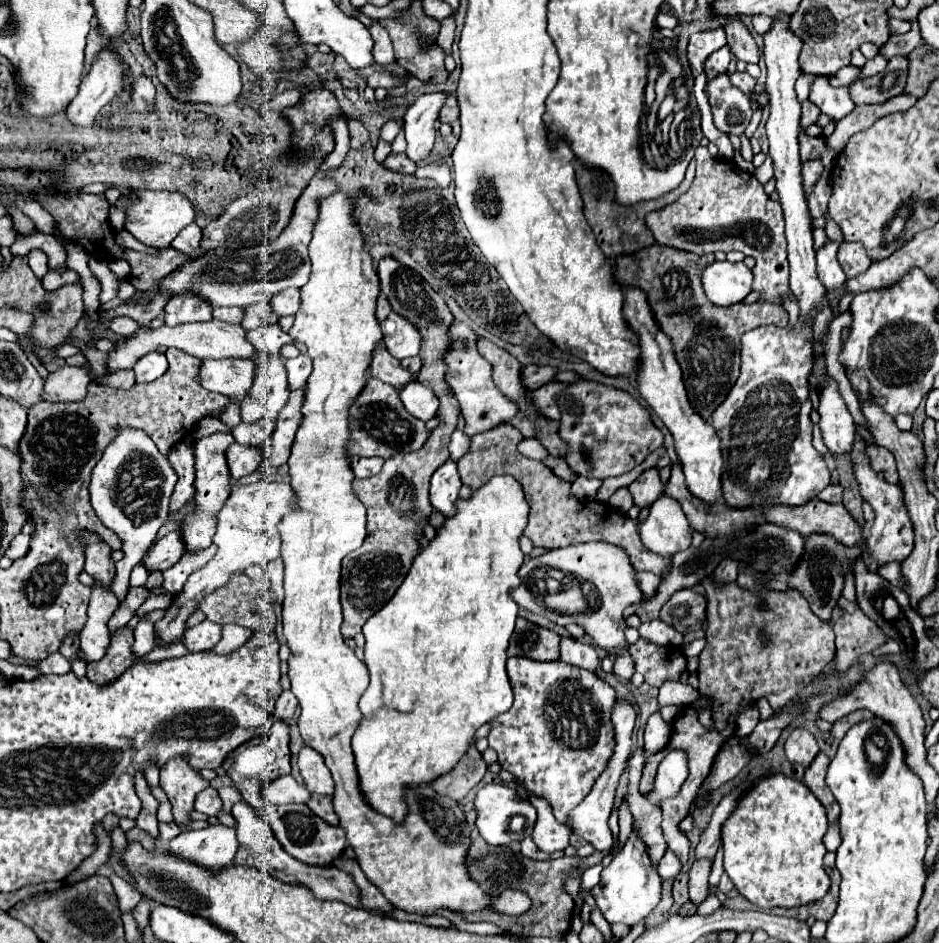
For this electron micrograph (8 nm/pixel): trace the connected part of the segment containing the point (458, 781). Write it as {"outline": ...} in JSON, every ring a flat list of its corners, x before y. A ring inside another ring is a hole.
{"outline":[[475,746,469,748,469,754,457,764,457,770,453,774,445,774,445,778,437,778,437,782,431,782,429,786,437,790,437,794,453,798,453,800,463,800,467,792,477,786,487,770,487,764,477,752]]}

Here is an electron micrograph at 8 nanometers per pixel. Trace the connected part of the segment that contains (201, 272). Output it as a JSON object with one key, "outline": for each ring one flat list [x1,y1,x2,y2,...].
{"outline":[[341,112,333,116,329,122,335,136,335,150,323,160,321,168,311,178,309,186,303,190,285,232,281,232,279,238,265,246,245,250,211,250,209,254,185,262,185,266,181,266,173,274,169,274,169,278,165,278,159,292,167,292,173,296,181,294,181,290,197,290,197,294,201,294,201,298,209,298,213,306,249,306,261,300,269,300,281,290,305,286,311,274,307,246,311,242,313,222,317,218,317,198,323,198,325,194,333,194,333,190,337,190,337,184,329,176,329,170,337,170,337,166,343,164,345,154,349,152,349,128,345,122,345,114]]}

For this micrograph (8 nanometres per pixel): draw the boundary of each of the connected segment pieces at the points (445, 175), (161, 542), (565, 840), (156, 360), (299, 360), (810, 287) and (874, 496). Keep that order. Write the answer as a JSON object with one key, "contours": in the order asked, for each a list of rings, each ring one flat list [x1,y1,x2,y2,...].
{"contours":[[[430,164,424,167,418,167,415,176,418,178,434,179,442,188,447,188,452,180,451,169,445,164]],[[169,532,163,538,159,538,143,558,143,566,147,572,165,572,171,568,179,558,183,556,183,542,179,532]],[[527,794,529,796,529,802,535,804,537,808,537,814,539,814,539,820,537,820,537,826,533,830,533,840,535,844,543,850,543,852,555,852,555,850,565,850,569,846,569,836,571,836,571,830,557,822,557,818,553,816,551,812,551,806,545,798,539,798,535,794]],[[159,352,147,354,145,358,137,360,137,366,133,366,135,380,137,382,153,382,161,374,165,374,167,368,169,368,169,364,167,364,165,354,159,354]],[[299,354,297,358,285,360,285,368,289,374,289,390,297,390,305,384,305,378,309,378,313,366,311,366,307,354]],[[777,18,773,22,773,28,763,36,765,38,765,64,767,64,767,94,769,94,769,106,771,114,767,120,767,138,769,138,769,156,773,160,775,170,775,182,779,192,779,202,785,216,785,238,787,238,787,252,789,252,789,286,793,294,799,300,801,306,801,318,805,314,821,304,825,300,825,286,817,278,815,272,815,250,813,250,813,238,811,238,811,214,807,208,807,198,801,182,801,160,799,160,799,116,801,116,801,104,795,96,795,80,801,76,801,68,797,64,799,52,801,52,801,38,797,38,793,32,789,32,789,18]],[[857,430,855,432,855,444,853,444,853,452,851,452,851,462,853,462,853,472,855,472,855,480,859,484,859,492,861,496,873,506,875,510,875,522,869,528,869,536,867,536,867,554,863,554,865,564,877,572,881,564,887,562,903,562,911,550,913,550,913,524,909,518,909,512,905,508,905,500,903,500,903,492,899,486,887,484,883,478,877,476,877,472,871,468,869,462,869,454,867,454,867,444,865,444,865,436]]]}

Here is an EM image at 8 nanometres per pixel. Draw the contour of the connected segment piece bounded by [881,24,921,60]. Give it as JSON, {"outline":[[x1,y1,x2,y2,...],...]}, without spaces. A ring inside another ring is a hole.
{"outline":[[911,26,911,32,909,34,901,34,901,36,891,36,883,46,881,46,881,54,891,60,893,56,899,56,899,54,909,54,917,44,921,42,921,32,919,32,919,26]]}

